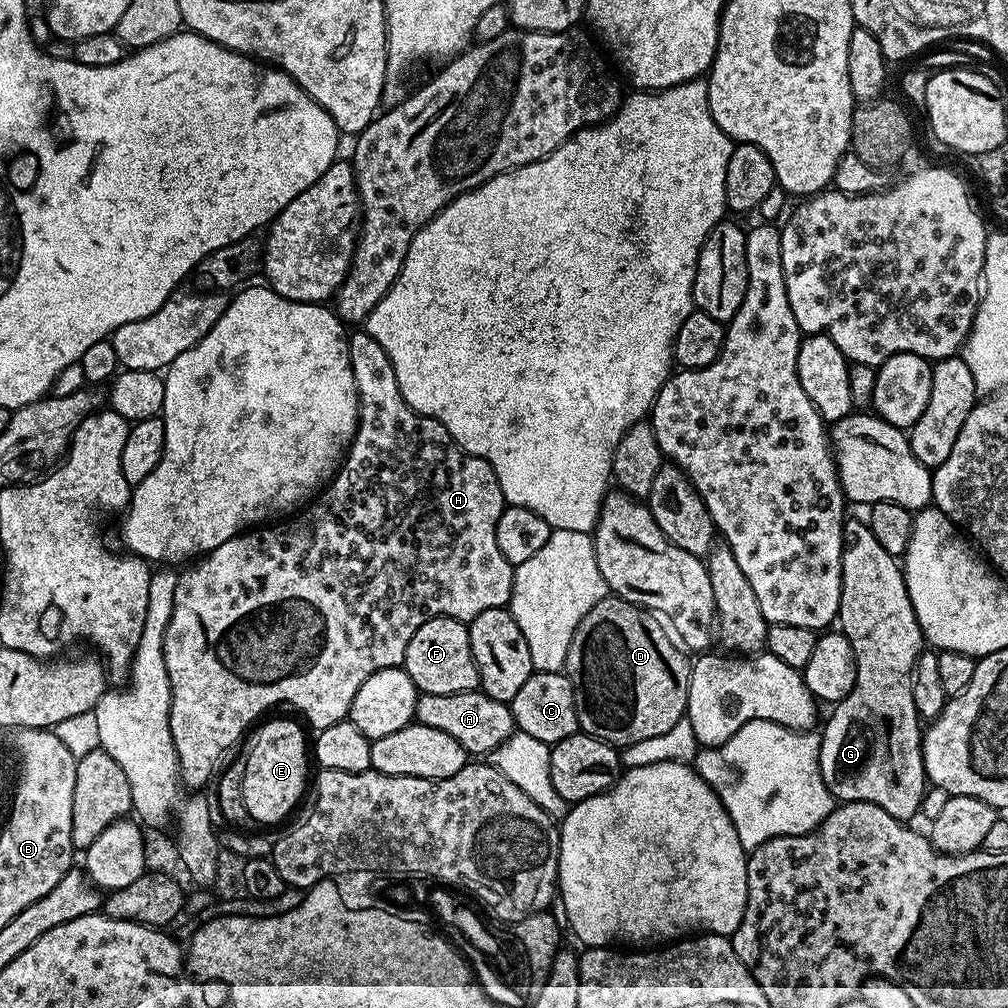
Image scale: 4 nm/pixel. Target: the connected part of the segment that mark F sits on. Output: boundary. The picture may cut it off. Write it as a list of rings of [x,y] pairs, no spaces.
[[[435,616],[418,626],[414,638],[410,638],[410,646],[406,646],[402,667],[420,694],[462,694],[480,688],[478,666],[470,650],[468,624],[449,616]]]

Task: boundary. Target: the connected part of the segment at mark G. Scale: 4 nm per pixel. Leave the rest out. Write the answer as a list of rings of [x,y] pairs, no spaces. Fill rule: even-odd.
[[[863,519],[844,521],[844,553],[842,554],[842,598],[840,599],[840,615],[838,617],[839,631],[843,632],[844,637],[850,642],[852,653],[856,659],[856,681],[846,694],[835,705],[836,708],[828,716],[828,721],[824,724],[824,732],[819,733],[820,738],[820,773],[822,782],[830,790],[830,794],[840,802],[849,800],[869,800],[874,806],[882,806],[886,814],[890,814],[895,820],[911,821],[911,816],[920,808],[920,803],[924,800],[924,784],[926,777],[924,774],[924,746],[922,743],[922,721],[920,715],[916,713],[914,706],[914,694],[912,693],[912,673],[916,667],[916,660],[920,657],[921,652],[925,651],[926,641],[924,632],[920,629],[918,618],[914,614],[914,606],[910,602],[910,594],[906,590],[904,581],[904,569],[901,561],[897,557],[886,554],[886,549],[878,543],[878,538],[868,529],[867,523]]]

